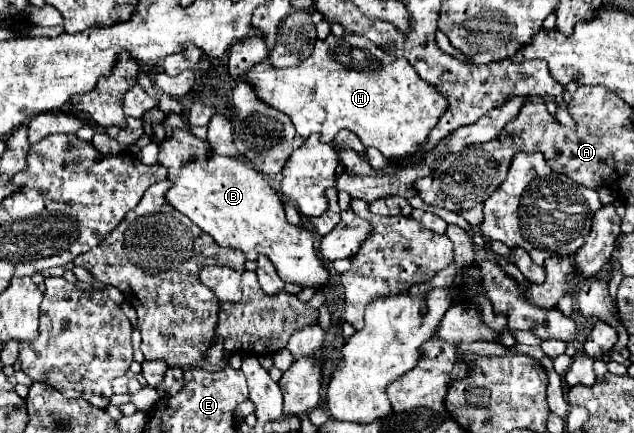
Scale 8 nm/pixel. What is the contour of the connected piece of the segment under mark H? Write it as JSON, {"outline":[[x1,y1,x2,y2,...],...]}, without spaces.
{"outline":[[330,34,326,40,316,40,316,50,300,66,276,70,268,60,264,60,260,66,248,70,244,78,256,86,258,96,264,102,292,118,296,132,302,138,308,138,310,134,320,134,322,142,331,143,338,130,348,128,360,136,366,148,374,146,390,160,420,150,420,146,428,142,430,130,438,124,444,110,448,110,448,98,436,86,424,82,408,60,386,54,374,42,358,34]]}

